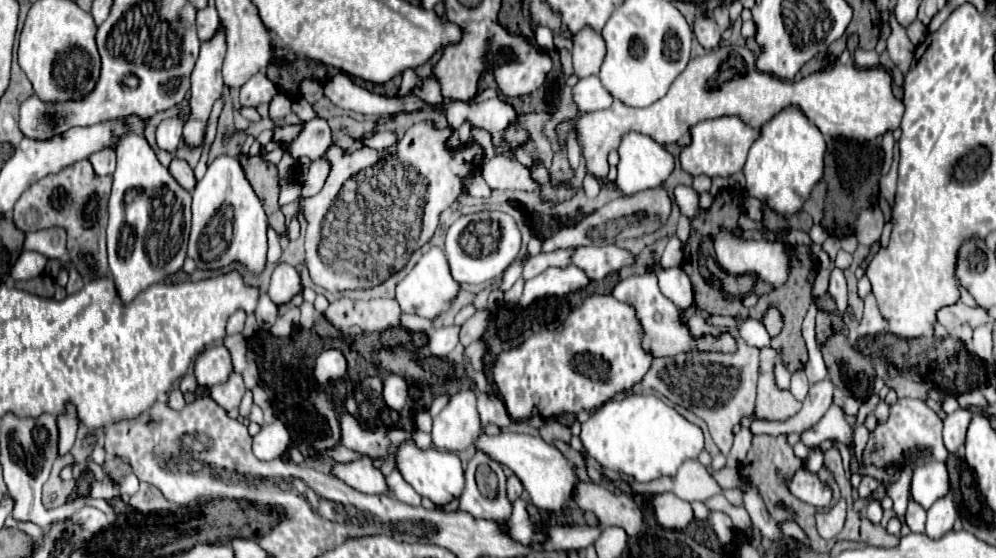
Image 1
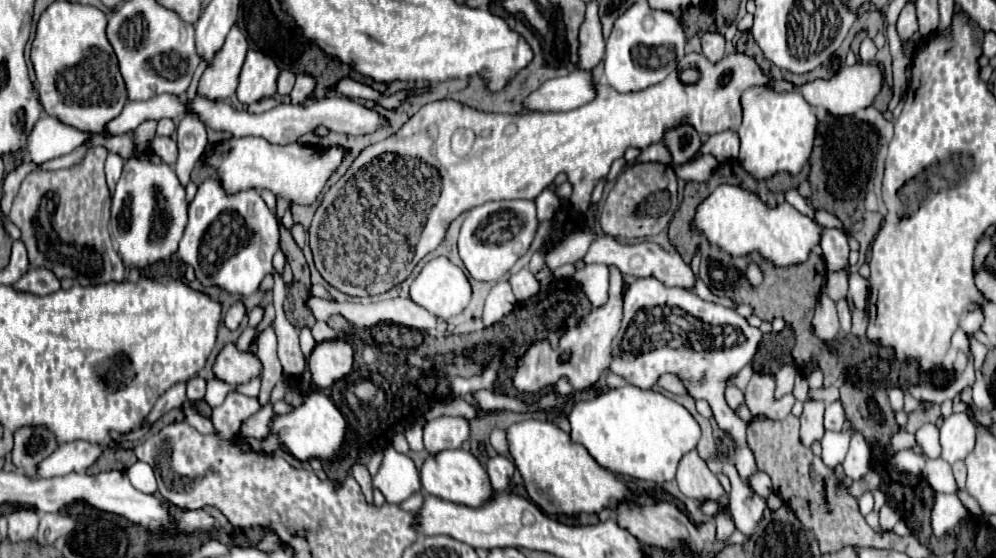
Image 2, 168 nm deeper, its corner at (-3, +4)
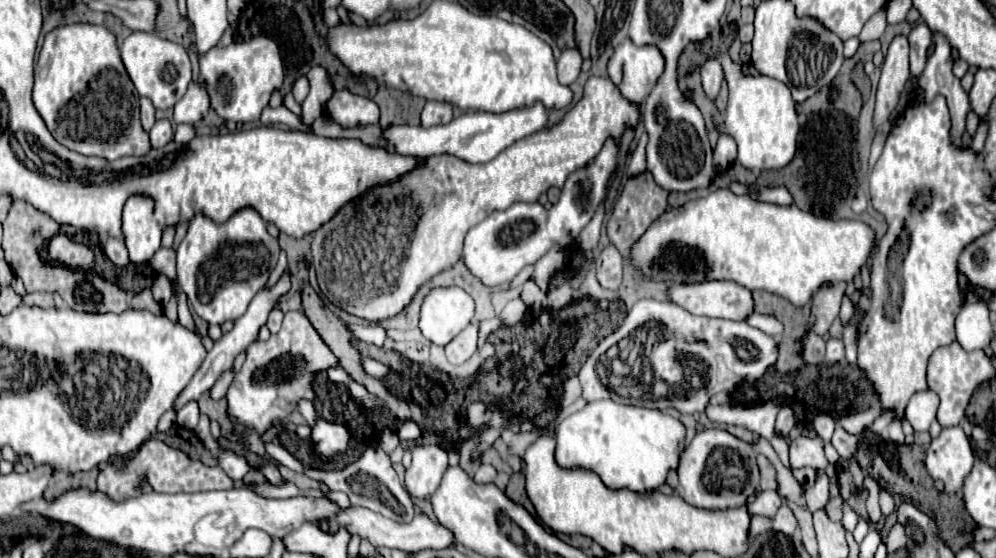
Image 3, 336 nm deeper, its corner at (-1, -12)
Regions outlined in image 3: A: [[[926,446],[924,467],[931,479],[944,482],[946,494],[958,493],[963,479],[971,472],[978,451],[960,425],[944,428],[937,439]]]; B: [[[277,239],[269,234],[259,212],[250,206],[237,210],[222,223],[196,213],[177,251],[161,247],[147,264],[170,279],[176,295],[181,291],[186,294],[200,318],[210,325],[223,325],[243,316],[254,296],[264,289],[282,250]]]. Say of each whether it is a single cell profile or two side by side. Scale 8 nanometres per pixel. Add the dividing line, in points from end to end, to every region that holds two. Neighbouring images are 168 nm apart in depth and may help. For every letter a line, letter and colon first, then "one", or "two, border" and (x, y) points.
A: one
B: two, border (177, 251), (175, 273), (181, 290)

